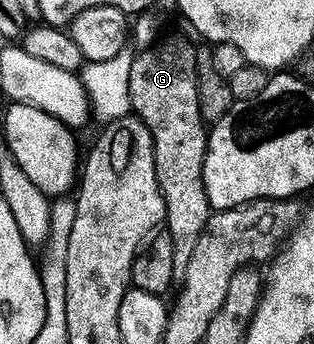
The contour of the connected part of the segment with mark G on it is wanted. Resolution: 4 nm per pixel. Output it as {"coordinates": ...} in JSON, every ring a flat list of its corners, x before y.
{"coordinates":[[163,38,154,41,151,46,138,49,137,54,132,55,129,104,132,113,140,118,141,122,151,132,153,155,155,156,155,176,165,201,163,226,164,229,168,230,173,241,175,271,180,272,187,268,187,260,191,260,191,251,195,248,195,240,199,240,199,232,203,232,211,213,207,192,203,188,203,180,201,179,207,130,199,112,197,51,194,43,189,43,185,38]]}

